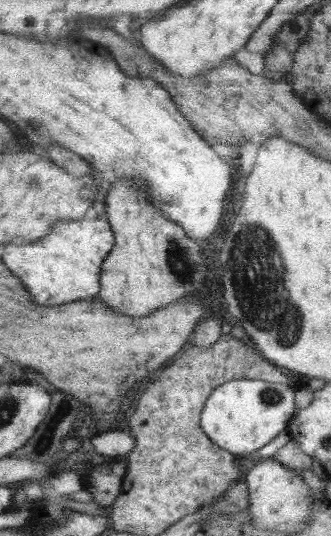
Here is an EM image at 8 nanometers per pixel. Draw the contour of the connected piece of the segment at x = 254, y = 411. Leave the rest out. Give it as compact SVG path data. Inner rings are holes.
M236 379L221 383L216 386L211 394L208 395L206 405L203 406L200 414L200 427L207 434L212 443L222 446L226 451L232 452L232 455L241 455L243 457L253 457L257 449L266 445L273 437L276 437L280 431L285 429L289 419L296 411L294 408L294 389L290 385L281 383L268 383L258 379ZM262 394L273 395L267 402L262 400Z

